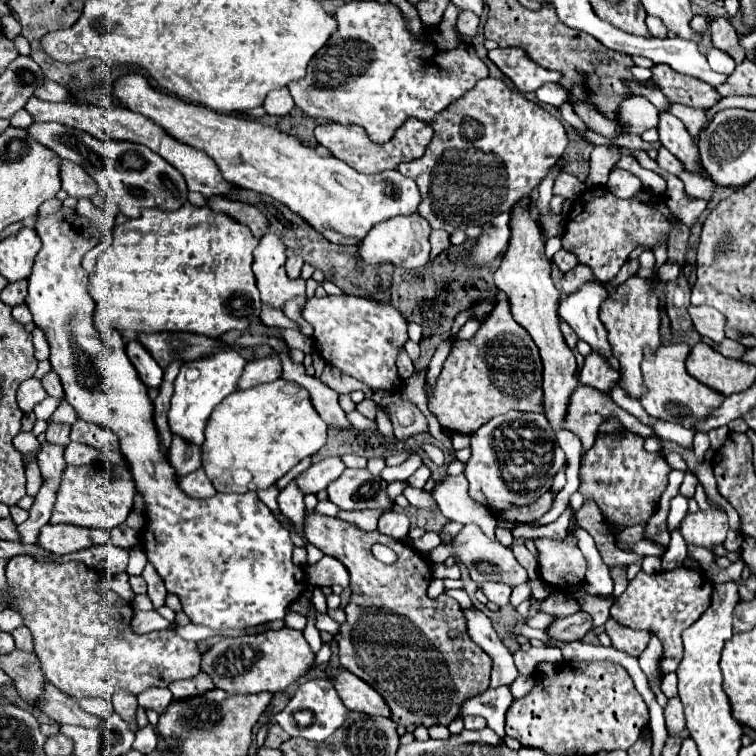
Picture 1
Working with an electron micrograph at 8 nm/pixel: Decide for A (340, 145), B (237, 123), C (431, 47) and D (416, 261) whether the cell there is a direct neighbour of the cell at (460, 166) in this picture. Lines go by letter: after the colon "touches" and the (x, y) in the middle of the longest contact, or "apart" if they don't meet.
A: touches (423, 153)
B: touches (415, 184)
C: touches (458, 98)
D: touches (426, 219)

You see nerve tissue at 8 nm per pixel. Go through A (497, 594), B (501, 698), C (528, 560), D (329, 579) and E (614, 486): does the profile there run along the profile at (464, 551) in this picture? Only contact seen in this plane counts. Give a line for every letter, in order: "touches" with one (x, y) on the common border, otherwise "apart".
A: touches (497, 582)
B: apart
C: touches (519, 563)
D: apart
E: apart

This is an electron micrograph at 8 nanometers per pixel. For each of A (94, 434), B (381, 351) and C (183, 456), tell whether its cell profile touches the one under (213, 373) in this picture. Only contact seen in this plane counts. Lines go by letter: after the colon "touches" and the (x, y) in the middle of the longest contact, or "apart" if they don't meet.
A: apart
B: apart
C: touches (186, 440)

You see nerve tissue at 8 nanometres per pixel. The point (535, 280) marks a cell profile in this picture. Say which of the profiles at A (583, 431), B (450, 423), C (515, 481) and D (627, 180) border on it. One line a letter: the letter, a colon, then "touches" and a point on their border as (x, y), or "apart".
A: touches (567, 405)
B: touches (535, 346)
C: touches (549, 421)
D: apart

